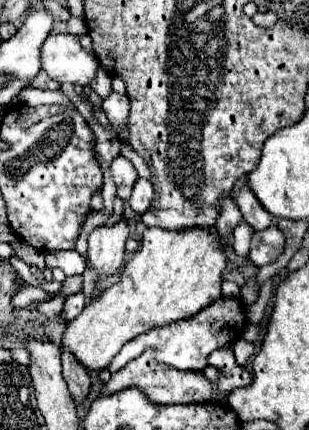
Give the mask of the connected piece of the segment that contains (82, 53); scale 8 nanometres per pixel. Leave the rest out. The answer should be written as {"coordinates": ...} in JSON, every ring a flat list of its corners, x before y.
{"coordinates":[[51,33,41,47,41,67,55,83,87,85,97,73,97,59,87,53,75,35]]}

